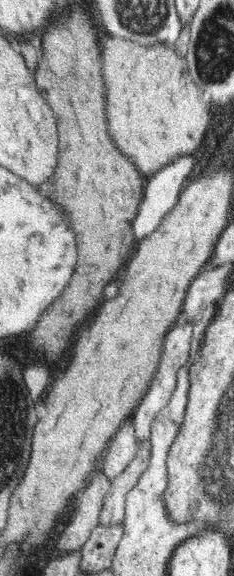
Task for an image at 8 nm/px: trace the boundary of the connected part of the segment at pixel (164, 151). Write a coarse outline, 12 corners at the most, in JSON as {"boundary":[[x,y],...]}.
{"boundary":[[99,43],[107,125],[145,179],[211,112],[174,46]]}

